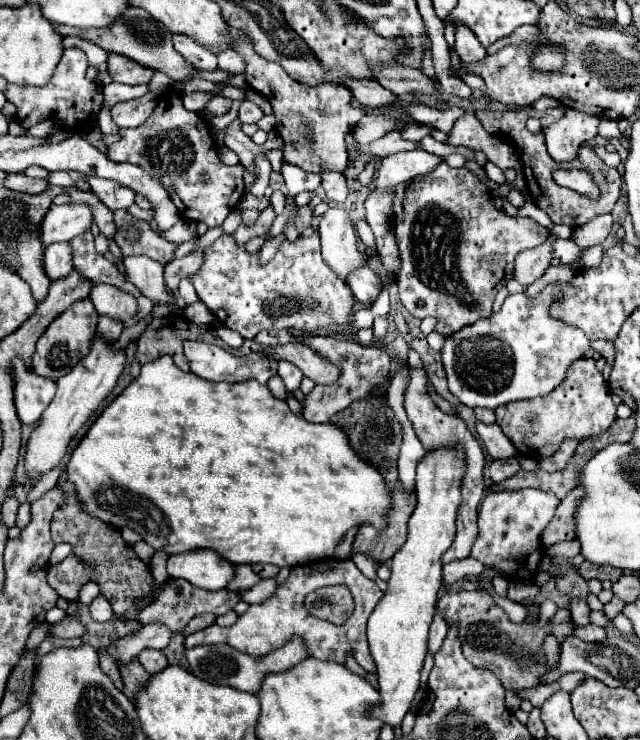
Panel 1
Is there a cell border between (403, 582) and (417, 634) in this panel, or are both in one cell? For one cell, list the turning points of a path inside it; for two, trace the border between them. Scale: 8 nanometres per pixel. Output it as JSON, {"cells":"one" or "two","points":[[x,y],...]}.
{"cells":"one","points":[[413,609]]}

